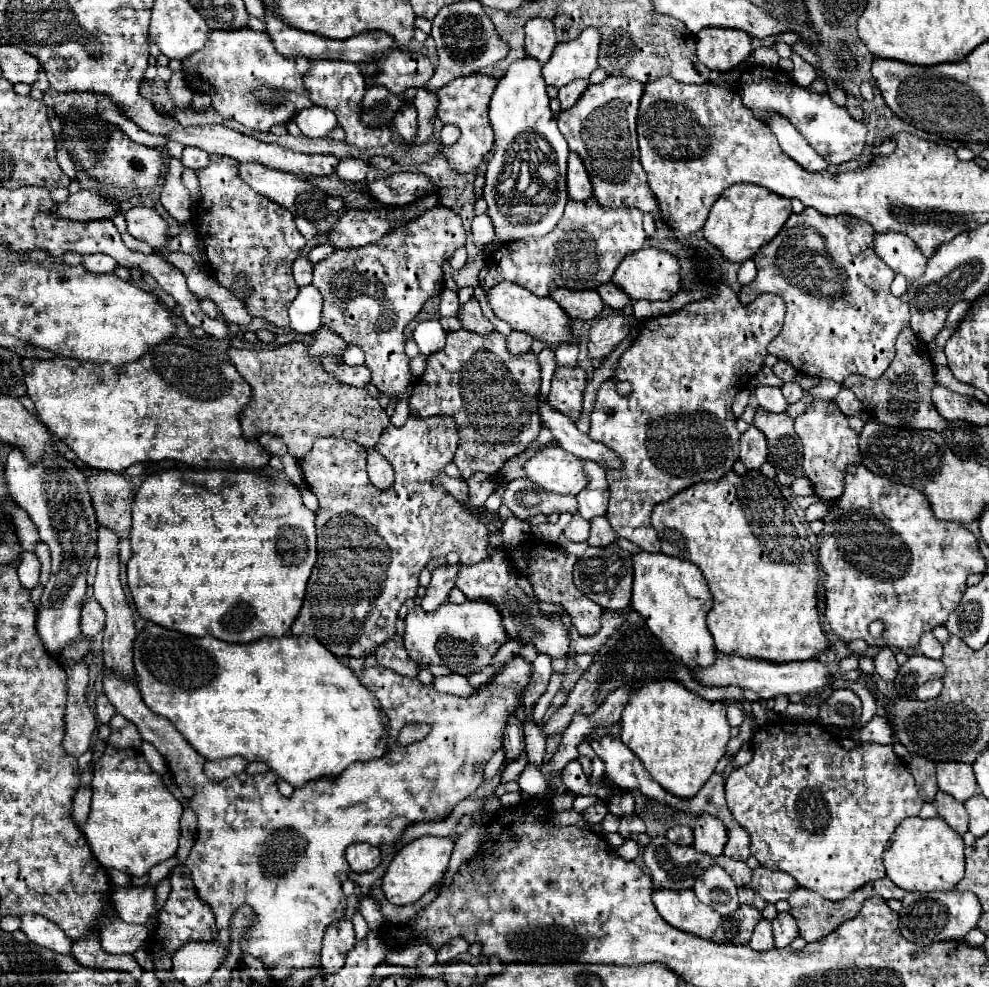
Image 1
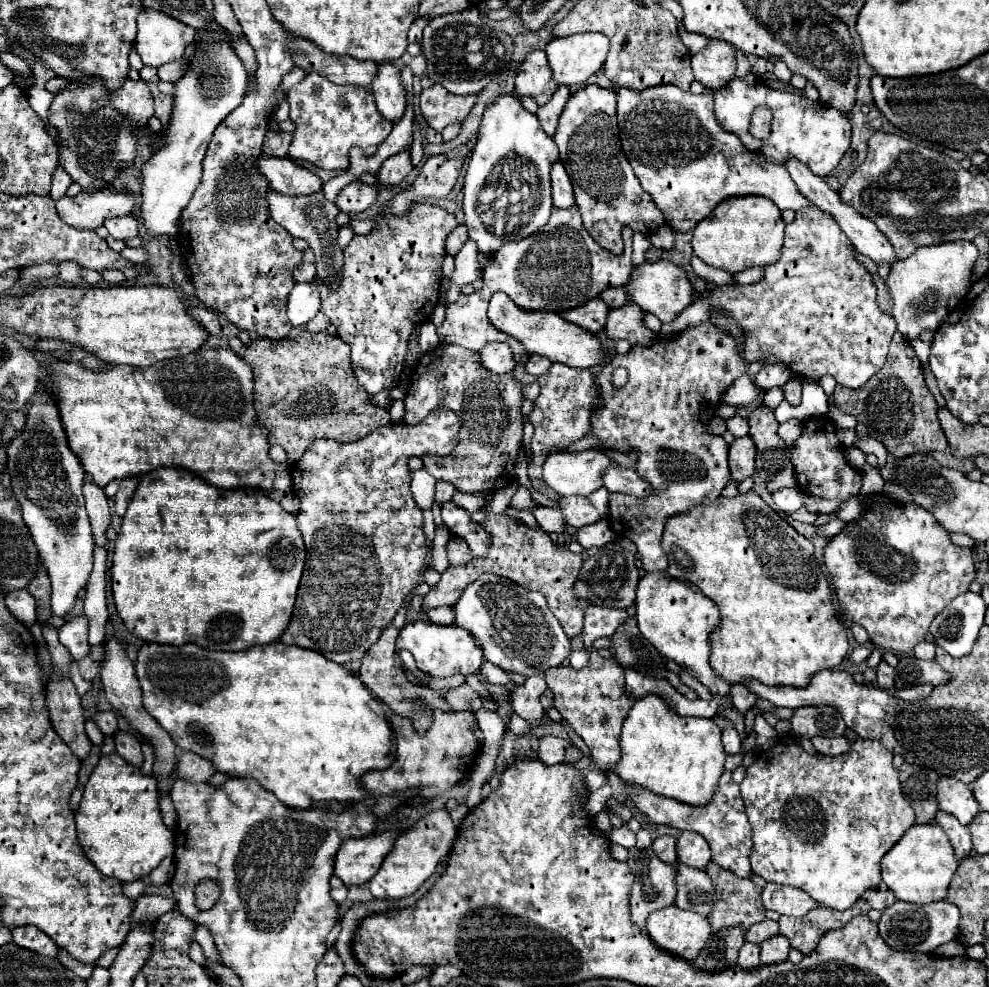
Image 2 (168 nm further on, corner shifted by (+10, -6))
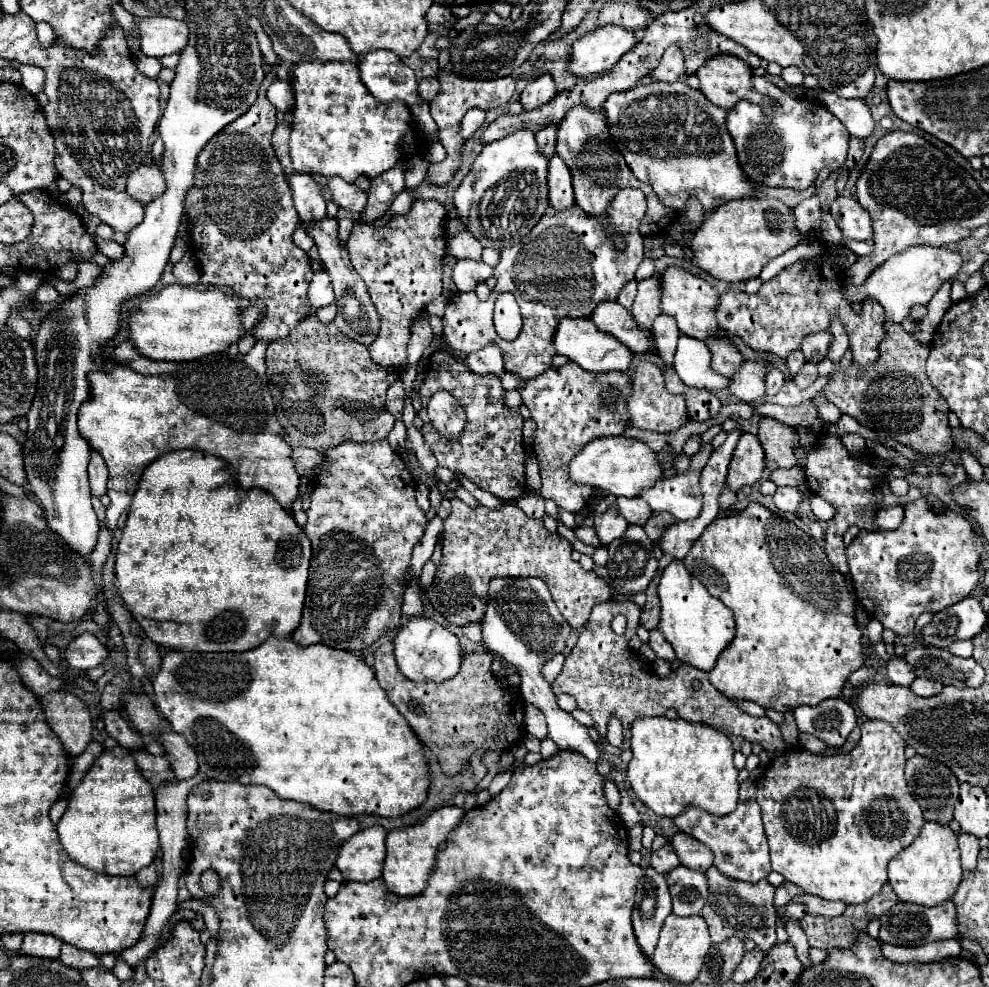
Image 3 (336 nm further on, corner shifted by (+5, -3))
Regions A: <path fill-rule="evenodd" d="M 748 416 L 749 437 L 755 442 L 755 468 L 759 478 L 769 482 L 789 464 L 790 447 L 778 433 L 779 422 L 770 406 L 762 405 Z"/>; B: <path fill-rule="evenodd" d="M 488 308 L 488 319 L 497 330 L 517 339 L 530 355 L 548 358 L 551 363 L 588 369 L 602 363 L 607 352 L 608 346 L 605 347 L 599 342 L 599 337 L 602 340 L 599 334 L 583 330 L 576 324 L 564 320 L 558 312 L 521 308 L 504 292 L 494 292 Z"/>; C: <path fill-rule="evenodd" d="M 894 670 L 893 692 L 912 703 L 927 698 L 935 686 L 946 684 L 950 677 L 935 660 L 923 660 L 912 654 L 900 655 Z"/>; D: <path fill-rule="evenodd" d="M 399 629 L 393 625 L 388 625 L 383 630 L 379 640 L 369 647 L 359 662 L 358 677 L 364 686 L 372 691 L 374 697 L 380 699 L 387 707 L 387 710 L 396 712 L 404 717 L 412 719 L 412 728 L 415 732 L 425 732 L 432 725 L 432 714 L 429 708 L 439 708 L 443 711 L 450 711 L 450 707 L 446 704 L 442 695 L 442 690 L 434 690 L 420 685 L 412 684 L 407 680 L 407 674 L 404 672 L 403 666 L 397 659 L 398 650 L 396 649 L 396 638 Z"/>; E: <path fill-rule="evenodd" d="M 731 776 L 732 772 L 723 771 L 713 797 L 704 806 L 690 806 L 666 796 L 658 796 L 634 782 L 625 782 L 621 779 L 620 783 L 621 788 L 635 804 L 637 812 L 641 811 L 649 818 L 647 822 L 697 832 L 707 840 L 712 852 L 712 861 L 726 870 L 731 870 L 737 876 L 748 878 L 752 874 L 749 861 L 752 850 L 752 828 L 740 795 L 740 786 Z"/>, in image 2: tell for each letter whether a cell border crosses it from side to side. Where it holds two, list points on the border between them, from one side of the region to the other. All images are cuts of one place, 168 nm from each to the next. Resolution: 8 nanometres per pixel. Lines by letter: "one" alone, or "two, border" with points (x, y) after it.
A: one
B: one
C: two, border (933, 687), (928, 683), (922, 683), (905, 687), (895, 692)
D: one
E: one

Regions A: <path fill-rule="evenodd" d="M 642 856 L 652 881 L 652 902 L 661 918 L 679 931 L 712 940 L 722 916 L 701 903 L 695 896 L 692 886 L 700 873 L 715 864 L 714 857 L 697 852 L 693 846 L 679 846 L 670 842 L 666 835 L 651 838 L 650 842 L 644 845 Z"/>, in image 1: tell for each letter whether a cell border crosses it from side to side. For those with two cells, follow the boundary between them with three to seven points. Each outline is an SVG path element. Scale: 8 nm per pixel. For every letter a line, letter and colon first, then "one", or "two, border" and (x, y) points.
A: two, border (691, 889), (654, 889), (652, 891)

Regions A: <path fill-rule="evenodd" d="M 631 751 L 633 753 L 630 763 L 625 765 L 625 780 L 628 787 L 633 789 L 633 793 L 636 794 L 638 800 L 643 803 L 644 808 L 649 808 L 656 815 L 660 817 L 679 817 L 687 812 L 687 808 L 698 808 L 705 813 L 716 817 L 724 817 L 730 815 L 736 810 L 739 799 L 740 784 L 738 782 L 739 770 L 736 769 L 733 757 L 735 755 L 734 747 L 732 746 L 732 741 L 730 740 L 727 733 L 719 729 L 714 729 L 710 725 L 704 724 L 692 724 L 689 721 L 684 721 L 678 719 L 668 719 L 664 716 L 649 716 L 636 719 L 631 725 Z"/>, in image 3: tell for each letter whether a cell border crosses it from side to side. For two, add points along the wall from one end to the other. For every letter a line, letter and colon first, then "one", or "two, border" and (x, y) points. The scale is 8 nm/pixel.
A: one

